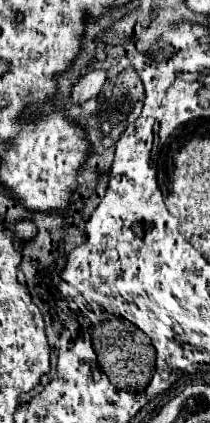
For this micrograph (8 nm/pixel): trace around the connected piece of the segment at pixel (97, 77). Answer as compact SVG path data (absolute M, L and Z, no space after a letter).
M94 70L94 72L86 72L84 76L80 76L78 82L70 90L72 102L82 104L82 102L86 102L90 98L96 98L100 88L102 88L102 84L104 84L104 80L106 80L106 72L104 70Z

